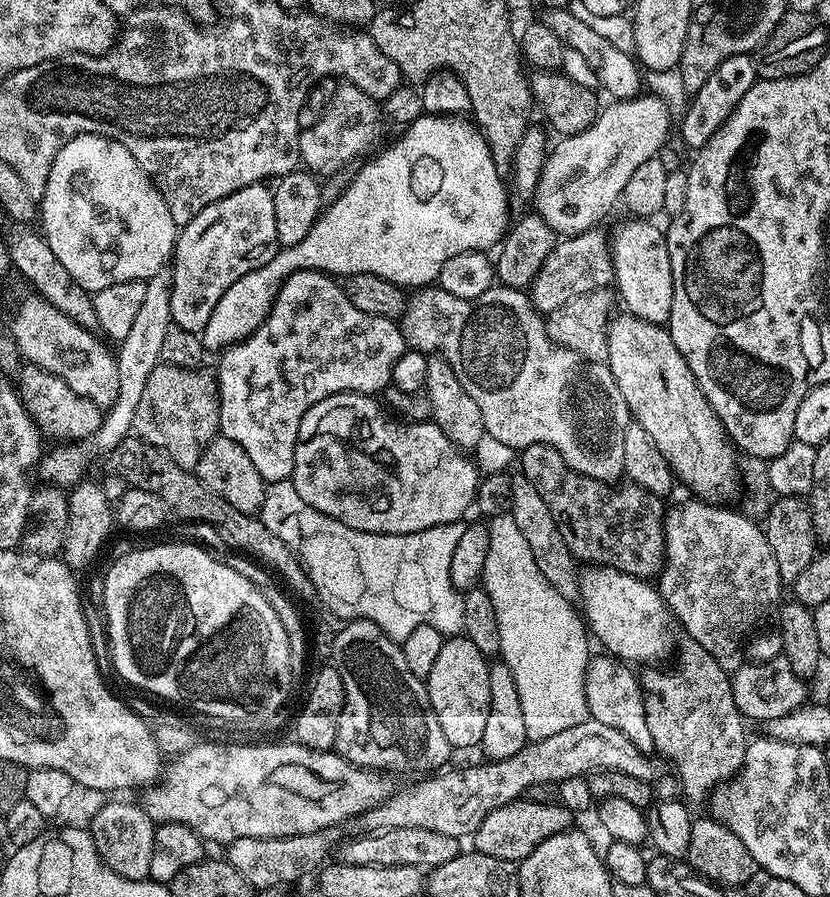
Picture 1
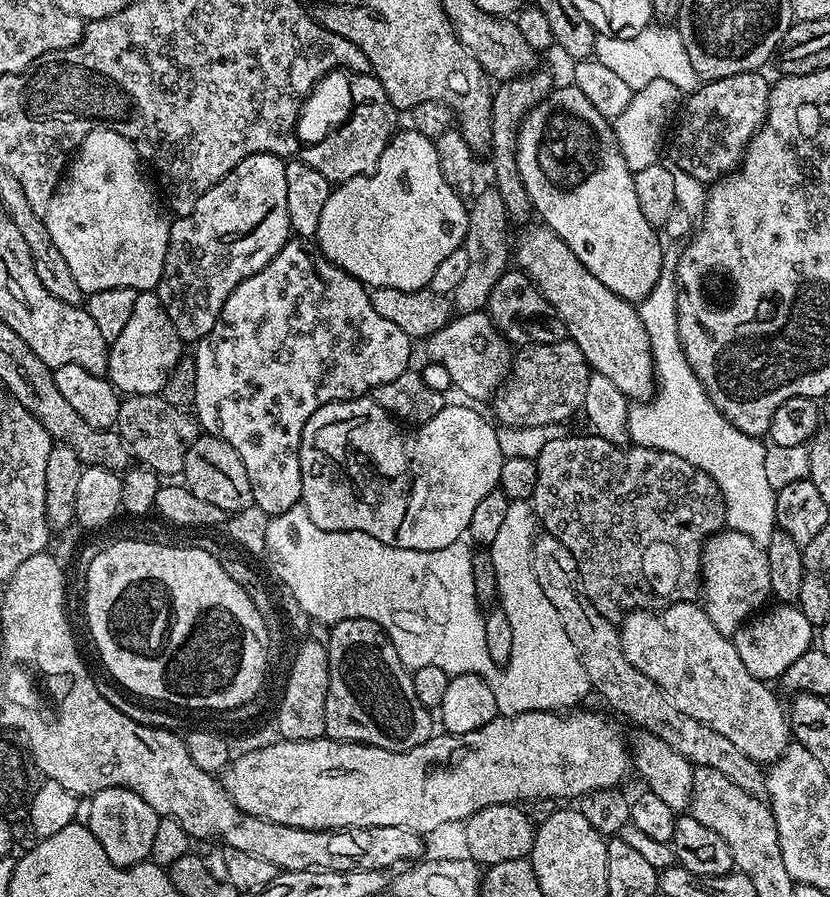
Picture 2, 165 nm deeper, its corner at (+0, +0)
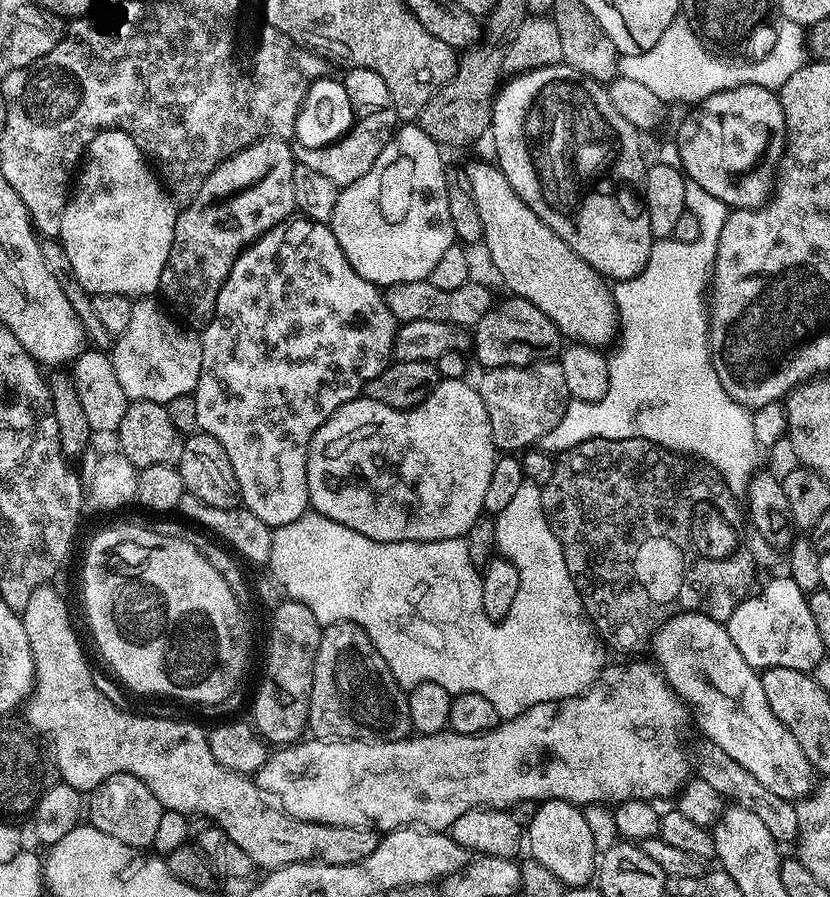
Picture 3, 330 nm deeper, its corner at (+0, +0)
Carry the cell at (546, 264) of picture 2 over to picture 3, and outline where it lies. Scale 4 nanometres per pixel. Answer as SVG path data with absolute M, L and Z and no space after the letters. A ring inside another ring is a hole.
M476 160L466 168L466 175L474 206L478 206L478 218L482 218L483 247L488 247L488 256L509 288L507 291L538 306L538 310L542 310L542 314L546 314L546 318L558 326L561 337L577 344L588 344L591 348L603 349L604 344L611 345L618 336L618 317L609 281L595 272L569 244L562 242L562 238L558 238L558 234L554 234L554 230L550 230L550 226L546 226L546 222L542 222L542 218L538 218L538 214L534 214L526 202L522 202L522 198L518 198L514 186L510 186L506 174L502 174L495 163L483 164Z

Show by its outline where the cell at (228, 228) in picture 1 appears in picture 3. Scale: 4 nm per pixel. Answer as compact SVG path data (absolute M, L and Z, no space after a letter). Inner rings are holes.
M267 136L265 140L254 142L222 161L208 175L206 182L202 182L202 190L198 190L191 204L183 205L179 209L174 226L174 242L170 246L170 258L166 258L166 266L162 270L159 295L166 304L168 299L167 307L189 329L202 330L212 321L218 294L241 252L262 233L271 230L275 224L284 223L297 211L294 202L296 166L293 145L287 140Z

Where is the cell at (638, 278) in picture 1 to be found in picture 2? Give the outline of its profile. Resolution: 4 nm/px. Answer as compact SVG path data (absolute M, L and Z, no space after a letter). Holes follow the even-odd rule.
M574 86L567 87L553 87L551 94L541 104L534 106L534 110L529 112L521 122L520 132L516 135L518 174L522 174L522 184L526 186L526 194L532 202L535 213L538 216L540 214L544 219L541 221L547 228L554 230L554 234L558 234L558 238L562 238L566 242L566 246L570 246L570 250L574 250L578 262L582 262L582 266L586 266L586 270L590 270L590 274L594 274L594 278L598 278L598 282L602 282L602 286L614 290L614 294L618 294L622 299L633 302L642 301L646 298L646 294L650 294L650 290L654 290L660 277L660 271L666 266L664 248L660 245L661 237L658 235L657 229L652 228L650 222L646 222L646 218L642 215L642 209L638 207L638 194L634 194L634 173L626 166L626 158L622 156L615 127L594 108L590 98L586 98L586 94L582 94L582 90L578 90Z

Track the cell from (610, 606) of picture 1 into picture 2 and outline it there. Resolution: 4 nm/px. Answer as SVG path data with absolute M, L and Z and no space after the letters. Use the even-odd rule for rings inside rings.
M672 603L664 606L669 608L661 607L659 610L635 609L619 621L622 650L626 658L630 658L630 666L642 670L642 674L655 682L682 713L697 718L712 730L717 730L718 734L729 738L734 746L738 746L738 750L742 750L742 754L746 754L746 758L761 766L772 765L788 749L790 743L790 725L785 705L780 705L779 698L768 689L771 687L765 681L750 674L742 658L738 657L738 650L731 639L723 636L718 626L710 622L699 603Z

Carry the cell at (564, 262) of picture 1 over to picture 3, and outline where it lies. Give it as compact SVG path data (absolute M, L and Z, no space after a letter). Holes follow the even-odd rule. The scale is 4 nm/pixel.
M509 295L507 299L484 315L471 333L470 348L472 344L479 367L527 368L542 360L556 360L562 351L562 337L558 326L554 326L554 322L550 322L550 318L546 318L546 314L542 314L542 310L538 310L538 306L534 306L529 300L514 295Z

